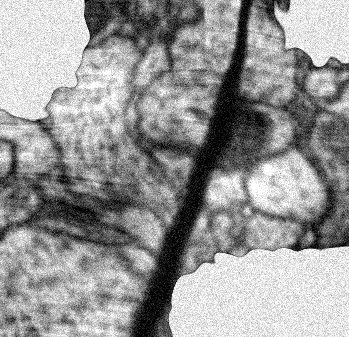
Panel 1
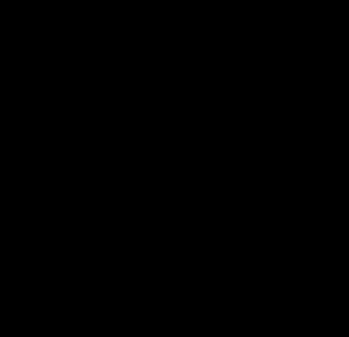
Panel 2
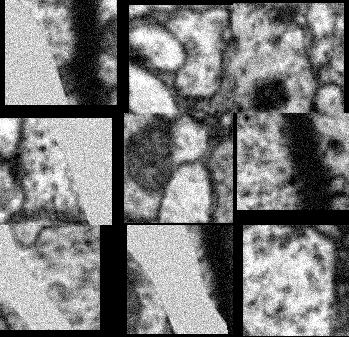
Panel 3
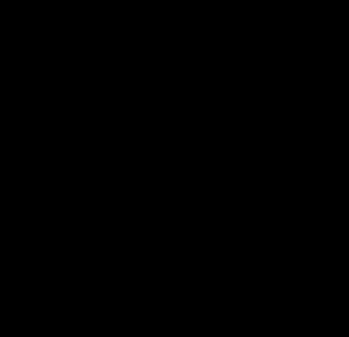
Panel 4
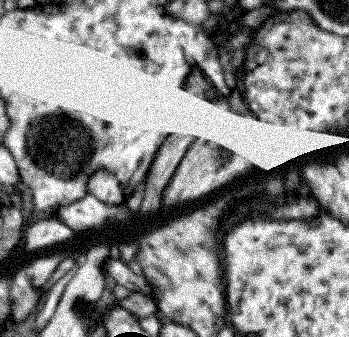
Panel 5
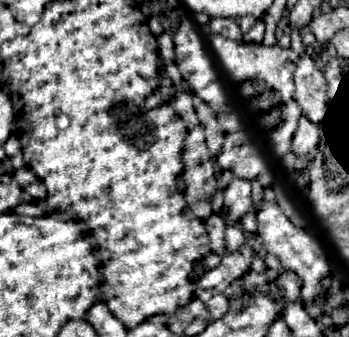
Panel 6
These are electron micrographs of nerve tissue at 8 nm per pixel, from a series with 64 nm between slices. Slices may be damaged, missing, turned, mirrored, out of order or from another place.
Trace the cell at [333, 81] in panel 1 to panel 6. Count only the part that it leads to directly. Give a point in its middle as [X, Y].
[307, 136]

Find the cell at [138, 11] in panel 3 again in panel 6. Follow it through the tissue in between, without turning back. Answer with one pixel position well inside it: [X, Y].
[306, 256]

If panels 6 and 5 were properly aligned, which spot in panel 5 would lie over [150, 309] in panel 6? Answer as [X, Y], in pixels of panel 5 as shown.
[185, 314]

